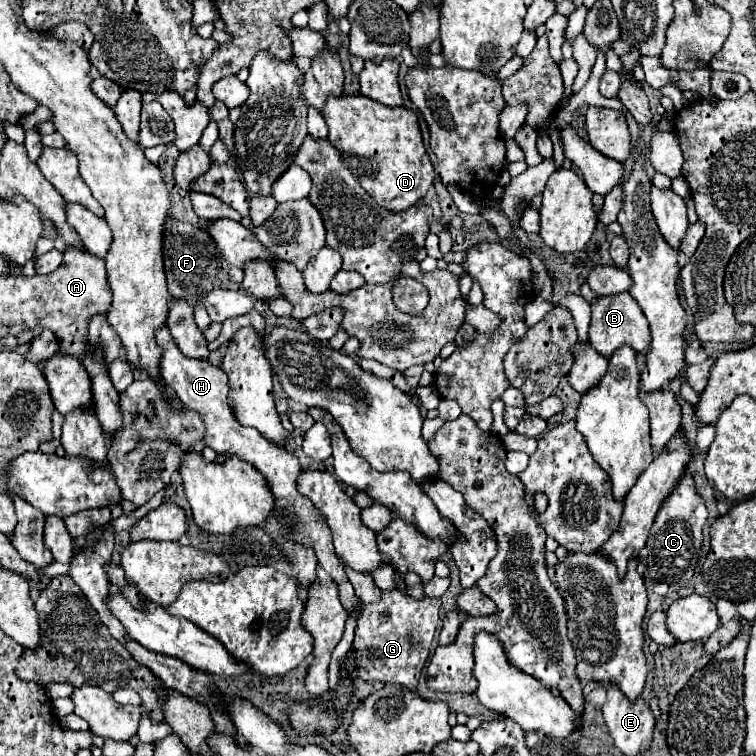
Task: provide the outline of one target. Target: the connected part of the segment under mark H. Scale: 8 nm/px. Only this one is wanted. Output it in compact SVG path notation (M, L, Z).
M160 328L160 332L156 332L156 340L162 348L162 358L160 358L160 384L164 384L176 398L180 398L182 406L188 410L194 410L200 414L200 418L204 420L206 426L206 434L204 434L204 444L210 446L216 454L226 454L226 456L238 456L246 462L250 462L254 468L258 468L262 472L262 476L268 480L272 494L276 496L276 508L284 508L292 514L298 516L298 524L296 524L296 540L312 546L318 558L318 564L336 580L338 590L340 590L340 600L342 606L346 610L350 610L352 606L358 604L358 598L354 594L354 588L332 548L332 534L324 522L324 518L320 516L320 512L312 506L312 502L308 502L304 496L298 494L296 490L296 478L302 472L302 466L298 462L298 458L288 452L282 446L276 446L272 442L268 442L256 428L244 428L238 424L238 420L234 418L230 406L228 406L228 378L226 372L220 366L210 364L208 360L188 360L188 356L184 356L180 352L180 348L176 348L176 342L172 340L168 328Z

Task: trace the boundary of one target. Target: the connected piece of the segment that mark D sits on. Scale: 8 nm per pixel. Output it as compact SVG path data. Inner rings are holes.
M342 94L326 100L322 116L328 124L328 140L376 204L400 212L424 198L434 180L434 166L424 150L418 118L410 108L384 108L368 96Z

